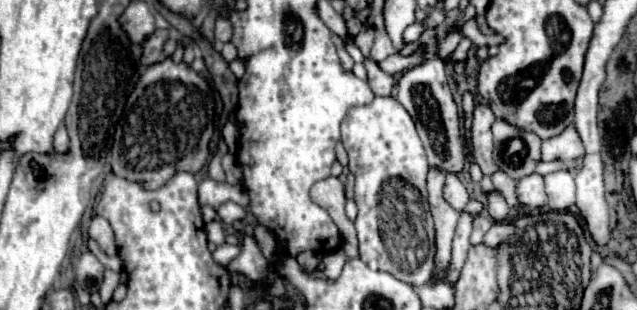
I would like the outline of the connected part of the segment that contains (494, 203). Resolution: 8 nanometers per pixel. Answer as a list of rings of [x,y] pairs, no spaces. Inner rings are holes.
[[[490,192],[488,194],[488,206],[486,206],[490,218],[494,222],[506,222],[510,218],[510,208],[506,204],[506,200],[502,198],[500,192]]]

